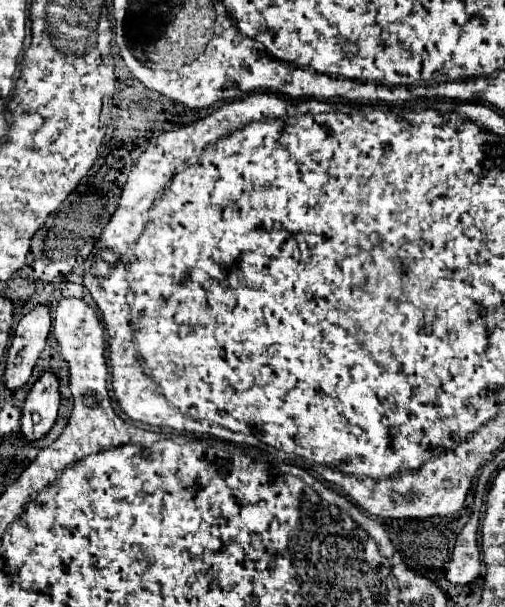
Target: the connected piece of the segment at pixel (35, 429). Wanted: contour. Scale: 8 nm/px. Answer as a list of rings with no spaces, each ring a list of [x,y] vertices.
[[[45,372],[29,390],[23,414],[21,414],[21,434],[27,442],[43,438],[57,420],[59,410],[59,382],[53,374]]]

